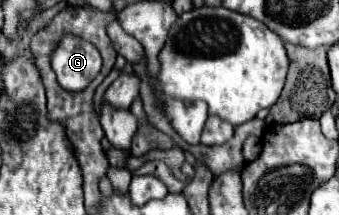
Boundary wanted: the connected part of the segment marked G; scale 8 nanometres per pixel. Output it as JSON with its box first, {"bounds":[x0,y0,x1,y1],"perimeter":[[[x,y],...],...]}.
{"bounds":[50,33,102,91],"perimeter":[[[64,33],[50,55],[50,65],[66,91],[82,91],[100,73],[102,57],[90,41]]]}

